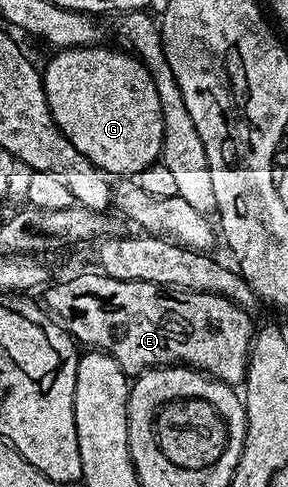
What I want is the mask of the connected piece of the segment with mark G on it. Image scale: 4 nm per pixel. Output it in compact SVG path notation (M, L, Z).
M102 46L68 47L54 53L42 71L42 88L56 125L89 163L110 177L137 177L148 165L159 162L162 153L160 98L152 75L133 54Z

